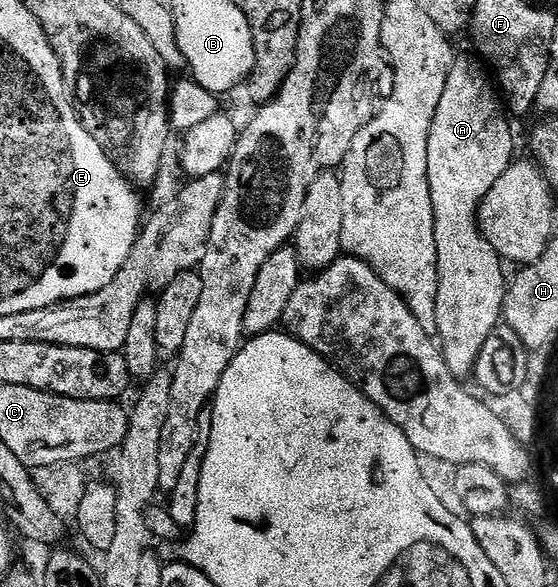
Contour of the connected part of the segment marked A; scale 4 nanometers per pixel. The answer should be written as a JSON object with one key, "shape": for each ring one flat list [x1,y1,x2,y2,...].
{"shape":[[457,56,452,62,446,79,446,91,442,91,442,103,438,103,438,111,430,127,426,151,430,199,434,211,434,243,438,251,439,340,442,342,446,367,450,367,453,375,461,379,473,376,482,343,490,339,490,331,501,324,504,315,506,265,482,235,479,216,482,199,486,199,490,187,502,179,514,160,512,129,508,126,509,114,498,96,497,86,489,70,475,56,472,57]]}

